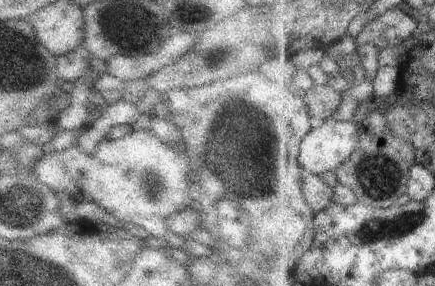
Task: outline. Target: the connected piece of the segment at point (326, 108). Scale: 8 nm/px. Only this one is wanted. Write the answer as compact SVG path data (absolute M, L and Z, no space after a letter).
M322 80L312 91L303 92L303 96L310 108L310 113L318 123L333 118L334 113L340 109L343 99L341 92Z

